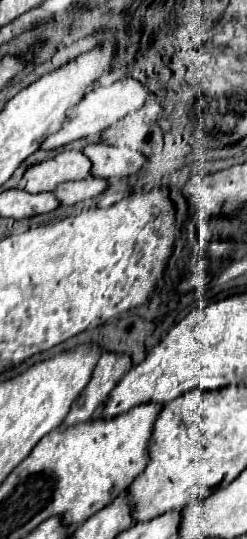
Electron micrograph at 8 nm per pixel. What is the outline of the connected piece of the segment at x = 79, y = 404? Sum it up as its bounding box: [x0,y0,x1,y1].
[62,354,130,426]

